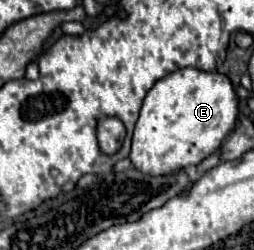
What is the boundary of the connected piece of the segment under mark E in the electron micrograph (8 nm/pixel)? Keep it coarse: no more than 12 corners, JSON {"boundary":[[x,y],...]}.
{"boundary":[[180,68],[148,90],[130,162],[172,174],[238,116],[224,74]]}

